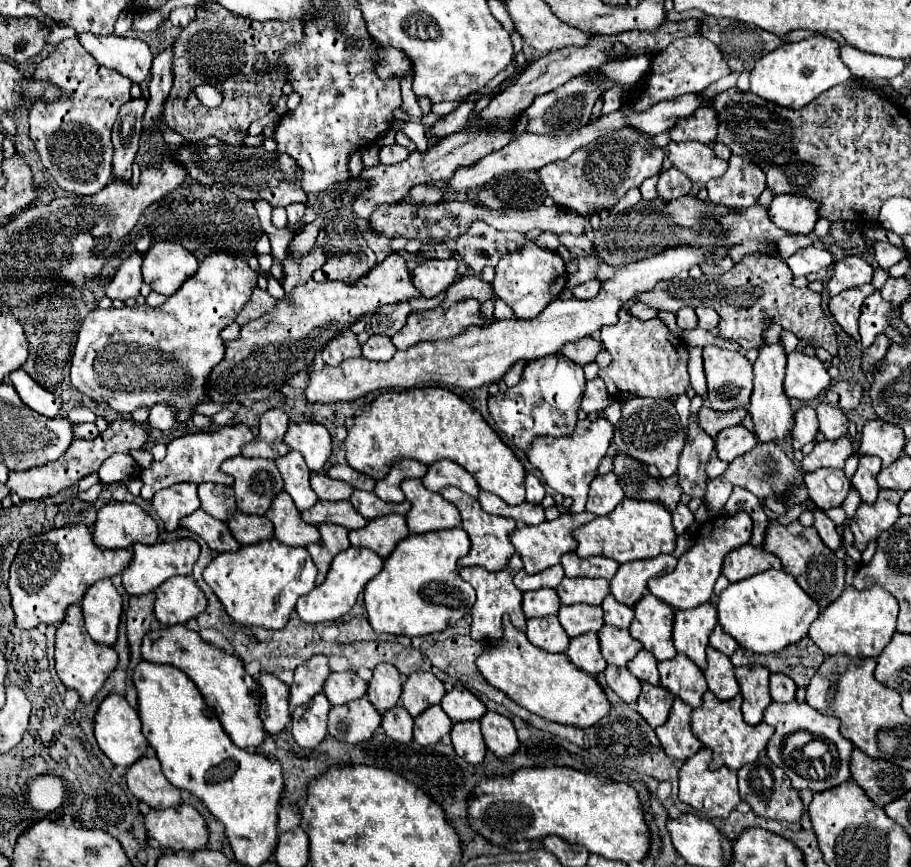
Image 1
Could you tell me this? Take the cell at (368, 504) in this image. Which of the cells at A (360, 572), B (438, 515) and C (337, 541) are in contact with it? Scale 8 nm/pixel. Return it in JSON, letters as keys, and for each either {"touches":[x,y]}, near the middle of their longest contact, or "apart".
{"A":"apart","B":{"touches":[410,505]},"C":"apart"}

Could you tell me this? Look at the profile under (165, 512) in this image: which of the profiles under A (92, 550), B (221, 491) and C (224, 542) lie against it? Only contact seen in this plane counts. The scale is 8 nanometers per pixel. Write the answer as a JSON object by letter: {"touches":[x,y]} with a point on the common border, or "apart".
{"A":"apart","B":{"touches":[198,496]},"C":{"touches":[188,514]}}

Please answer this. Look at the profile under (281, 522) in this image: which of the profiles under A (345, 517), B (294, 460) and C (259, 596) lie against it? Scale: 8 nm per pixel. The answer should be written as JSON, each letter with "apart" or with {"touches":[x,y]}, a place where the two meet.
{"A":{"touches":[307,522]},"B":{"touches":[293,500]},"C":{"touches":[287,544]}}

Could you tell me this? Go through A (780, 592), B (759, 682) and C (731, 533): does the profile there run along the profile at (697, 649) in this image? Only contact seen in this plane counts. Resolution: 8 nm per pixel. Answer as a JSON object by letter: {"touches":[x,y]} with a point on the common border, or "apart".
{"A":{"touches":[716,612]},"B":"apart","C":{"touches":[693,607]}}

